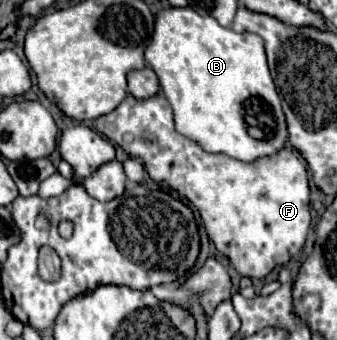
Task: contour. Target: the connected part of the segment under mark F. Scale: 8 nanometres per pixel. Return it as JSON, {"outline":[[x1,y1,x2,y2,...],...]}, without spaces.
{"outline":[[162,92,148,100,128,96,114,112,96,120,96,130,118,142,130,156,142,158,144,168,154,182,168,182,180,196,188,198,188,202,200,212,216,250,230,260,238,274,248,278,264,278,276,266,286,266,300,254,312,226,310,186,306,164,294,154,292,148,284,148,278,156,270,156,270,160,256,160,254,164,238,162,226,154,206,154,196,142,176,132,172,108]]}

